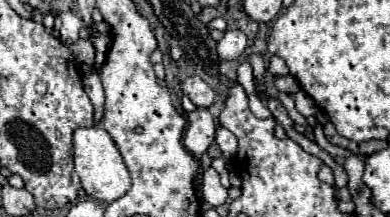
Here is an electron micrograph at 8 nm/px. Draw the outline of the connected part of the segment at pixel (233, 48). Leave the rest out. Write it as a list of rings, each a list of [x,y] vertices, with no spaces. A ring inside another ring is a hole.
[[[225,31],[223,39],[217,43],[217,53],[223,61],[239,59],[247,47],[247,35],[243,31]]]

